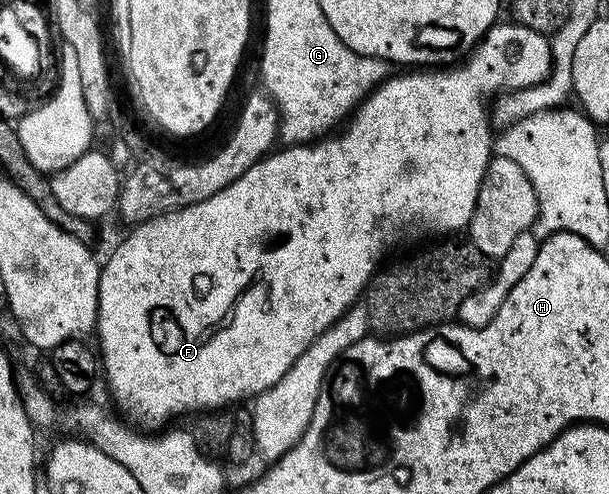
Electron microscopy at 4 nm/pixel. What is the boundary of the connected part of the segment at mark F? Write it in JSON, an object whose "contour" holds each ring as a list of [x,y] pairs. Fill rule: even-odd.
{"contour":[[[512,21],[506,23],[500,22],[493,25],[493,27],[484,35],[476,47],[469,53],[468,57],[459,64],[446,66],[444,69],[413,69],[410,75],[397,75],[385,80],[384,83],[377,84],[360,103],[357,104],[351,118],[344,124],[342,135],[338,133],[330,134],[328,137],[322,137],[312,143],[299,143],[296,145],[285,145],[280,149],[274,150],[272,153],[260,159],[255,165],[251,165],[251,169],[247,169],[247,173],[243,173],[231,185],[227,185],[219,193],[215,193],[211,197],[207,197],[207,201],[199,201],[195,205],[187,205],[183,209],[175,209],[163,213],[154,219],[148,219],[142,223],[136,224],[132,228],[133,231],[113,252],[109,255],[109,260],[104,260],[101,267],[101,280],[99,281],[99,305],[97,306],[97,325],[95,328],[95,339],[101,342],[99,346],[99,367],[103,372],[103,379],[109,382],[109,391],[113,394],[113,399],[117,402],[116,410],[130,424],[136,425],[141,429],[161,429],[169,423],[172,419],[177,419],[180,415],[185,415],[188,411],[192,413],[209,413],[214,409],[225,409],[230,405],[240,404],[241,399],[252,400],[254,397],[261,395],[271,385],[275,385],[275,381],[279,381],[279,377],[283,377],[283,373],[287,373],[287,369],[291,369],[291,365],[297,358],[299,358],[307,349],[307,345],[311,345],[311,341],[315,341],[315,337],[319,337],[319,333],[326,331],[331,325],[335,325],[335,321],[339,321],[339,317],[343,317],[343,313],[349,310],[362,298],[363,292],[369,286],[370,279],[373,278],[375,272],[378,270],[379,264],[377,262],[381,259],[381,254],[385,251],[385,246],[400,233],[404,227],[426,227],[429,231],[449,231],[445,233],[457,233],[460,229],[468,228],[473,210],[475,209],[475,201],[479,195],[481,182],[485,176],[485,171],[489,167],[489,161],[495,151],[495,135],[493,128],[489,122],[488,116],[488,103],[496,95],[502,91],[514,91],[521,88],[534,87],[544,81],[551,72],[553,67],[554,58],[551,50],[551,42],[548,36],[541,35],[533,29],[527,29],[526,26],[516,24]]]}

